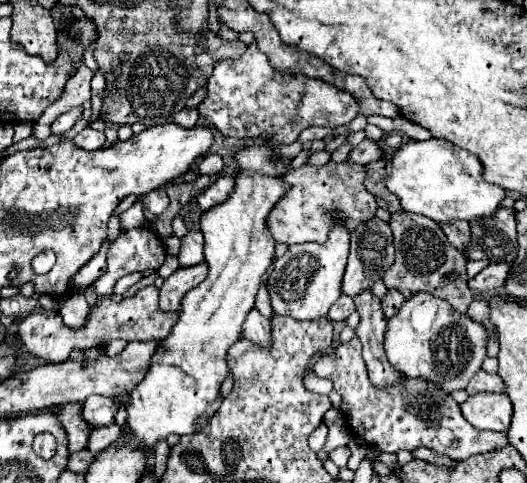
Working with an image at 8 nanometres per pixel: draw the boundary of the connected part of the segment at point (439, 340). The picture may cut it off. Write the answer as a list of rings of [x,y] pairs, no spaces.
[[[418,291],[402,303],[396,317],[388,319],[384,349],[396,371],[408,377],[424,377],[452,393],[466,389],[470,377],[482,367],[482,359],[486,357],[486,329],[468,315],[456,313],[448,301]]]

